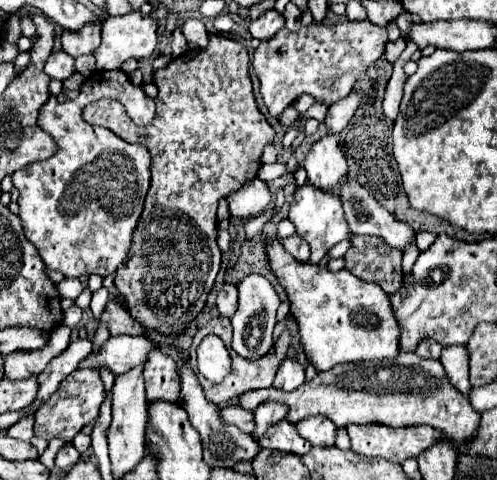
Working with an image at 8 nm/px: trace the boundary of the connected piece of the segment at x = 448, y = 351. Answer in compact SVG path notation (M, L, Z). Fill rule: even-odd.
M458 344L458 346L450 346L450 348L442 348L440 362L446 370L450 384L454 384L454 388L458 388L458 392L468 396L472 386L468 382L468 350L466 350L466 346Z

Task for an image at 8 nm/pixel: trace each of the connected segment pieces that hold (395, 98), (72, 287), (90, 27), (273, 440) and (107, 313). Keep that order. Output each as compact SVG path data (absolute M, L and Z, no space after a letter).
M408 42L404 52L400 54L400 58L394 62L394 72L392 72L392 78L386 86L386 94L384 94L384 100L382 100L382 110L384 110L384 116L388 120L396 120L396 116L398 116L398 106L400 106L400 100L402 100L402 88L404 88L404 82L406 82L404 64L412 58L412 54L418 49L414 42Z
M65 278L58 284L58 290L60 290L62 299L70 298L75 300L78 294L84 290L84 286L77 278Z
M94 20L94 24L86 24L86 28L80 28L76 32L66 30L62 34L62 48L72 58L78 58L82 54L92 54L102 42L102 20Z
M280 420L278 424L270 426L270 430L262 436L262 448L270 448L270 450L280 450L280 452L296 452L296 454L306 454L310 452L312 444L302 440L302 436L298 436L296 424L290 424L286 420Z
M116 298L108 300L102 316L100 316L100 322L106 322L108 324L108 330L110 330L110 336L118 336L118 334L144 334L144 328L134 322L130 318L130 314L126 312L126 308L122 308Z

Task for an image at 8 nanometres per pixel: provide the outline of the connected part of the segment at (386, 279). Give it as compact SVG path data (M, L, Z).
M354 236L344 262L348 272L378 284L388 294L402 288L402 252L390 248L378 236Z

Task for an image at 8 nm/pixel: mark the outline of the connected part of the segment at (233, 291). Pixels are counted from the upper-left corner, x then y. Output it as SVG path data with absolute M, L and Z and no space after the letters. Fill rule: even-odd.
M224 284L216 296L216 306L222 316L230 318L238 308L238 288L236 284Z

